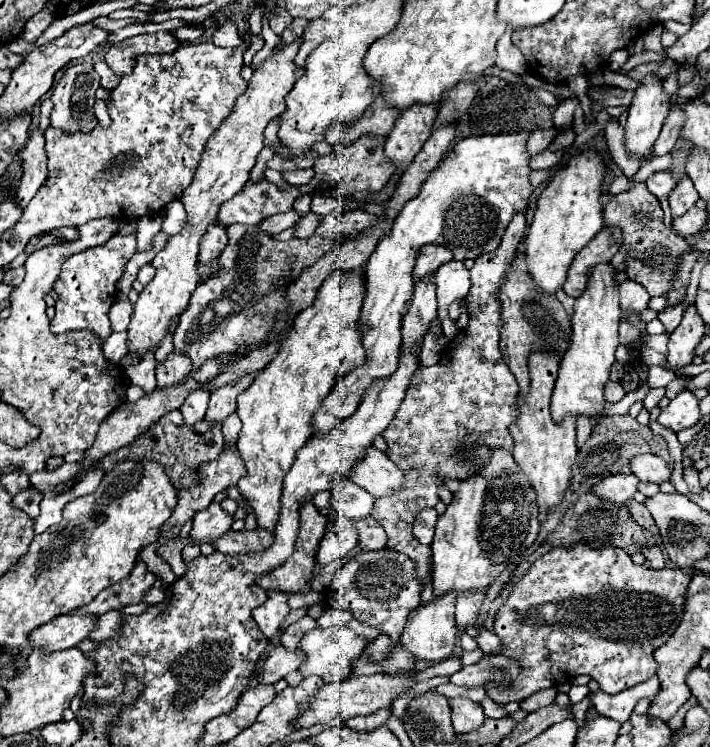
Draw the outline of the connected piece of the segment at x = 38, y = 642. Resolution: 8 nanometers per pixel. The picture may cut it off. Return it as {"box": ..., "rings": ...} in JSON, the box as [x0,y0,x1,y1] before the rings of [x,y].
{"box":[29,614,95,654],"rings":[[[63,614],[35,628],[29,634],[29,644],[33,648],[39,648],[43,654],[67,650],[67,648],[73,648],[77,642],[85,640],[93,626],[95,626],[93,616]]]}

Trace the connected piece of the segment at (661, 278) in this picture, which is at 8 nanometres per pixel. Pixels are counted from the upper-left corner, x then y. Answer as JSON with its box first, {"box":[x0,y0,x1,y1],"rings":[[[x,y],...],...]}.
{"box":[605,182,691,296],"rings":[[[643,182],[635,184],[629,192],[613,196],[607,202],[605,224],[623,228],[623,248],[627,248],[627,276],[645,286],[649,296],[663,296],[671,286],[671,278],[675,276],[677,260],[691,248],[685,238],[667,230],[659,200],[647,190]]]}

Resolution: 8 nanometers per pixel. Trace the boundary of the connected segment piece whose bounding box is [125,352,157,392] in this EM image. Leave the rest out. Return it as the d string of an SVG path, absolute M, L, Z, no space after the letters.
M149 352L149 354L143 356L143 360L141 360L137 366L127 368L125 372L127 372L131 384L137 384L137 386L141 386L145 392L151 392L151 388L157 386L155 366L157 366L157 360L155 360L153 352Z

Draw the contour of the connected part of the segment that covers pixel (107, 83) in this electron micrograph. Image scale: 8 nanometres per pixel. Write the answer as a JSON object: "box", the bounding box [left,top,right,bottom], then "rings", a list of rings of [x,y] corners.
{"box":[94,61,120,91],"rings":[[[105,61],[94,65],[95,71],[100,75],[100,85],[108,91],[113,91],[120,82],[120,77],[113,72]]]}

